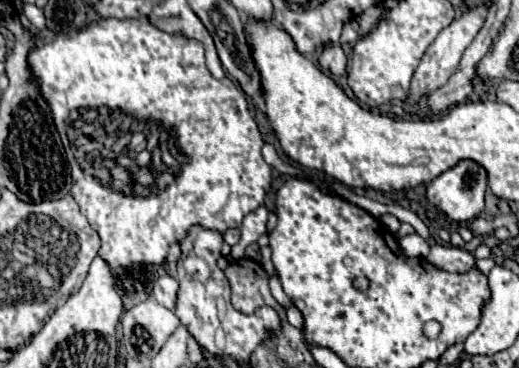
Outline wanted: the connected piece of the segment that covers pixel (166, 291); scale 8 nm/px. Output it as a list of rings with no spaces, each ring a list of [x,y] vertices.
[[[164,275],[154,285],[154,299],[168,309],[176,307],[176,293],[178,293],[178,281],[174,277]]]

